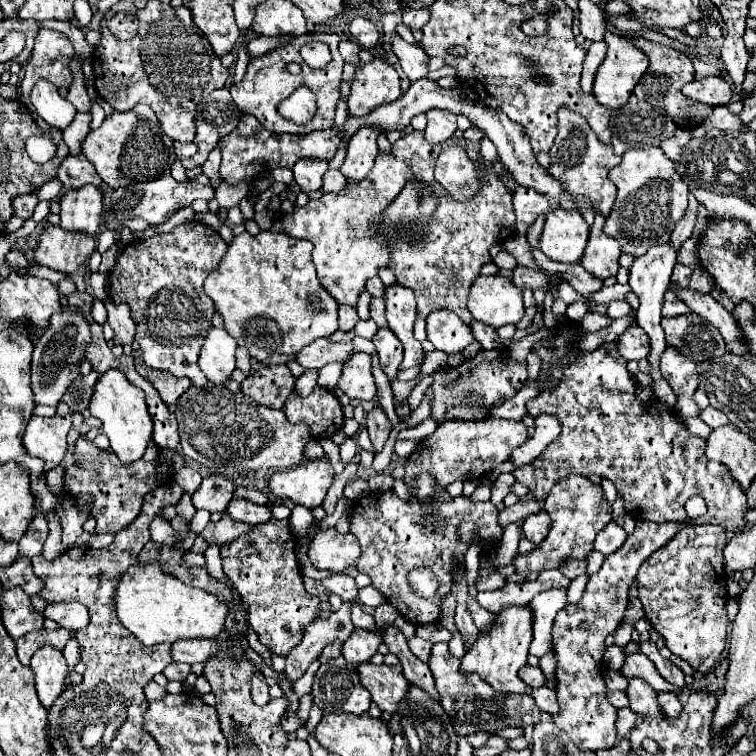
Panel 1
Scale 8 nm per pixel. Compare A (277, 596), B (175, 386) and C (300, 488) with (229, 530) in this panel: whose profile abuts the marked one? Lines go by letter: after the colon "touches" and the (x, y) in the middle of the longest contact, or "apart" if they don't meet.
A: touches (237, 538)
B: apart
C: apart

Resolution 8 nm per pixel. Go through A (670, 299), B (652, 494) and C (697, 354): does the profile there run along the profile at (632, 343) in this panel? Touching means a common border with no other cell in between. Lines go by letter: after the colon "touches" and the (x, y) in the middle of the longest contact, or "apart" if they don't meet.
A: apart
B: touches (619, 353)
C: apart

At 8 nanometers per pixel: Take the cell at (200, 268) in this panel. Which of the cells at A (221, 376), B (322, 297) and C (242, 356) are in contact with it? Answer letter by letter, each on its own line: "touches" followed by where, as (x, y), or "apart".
A: touches (198, 356)
B: touches (207, 276)
C: apart

